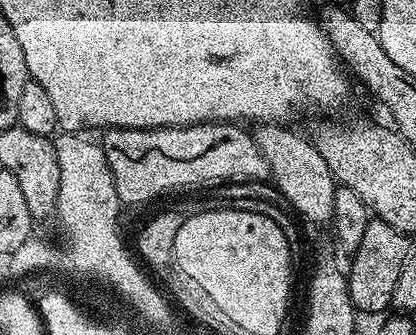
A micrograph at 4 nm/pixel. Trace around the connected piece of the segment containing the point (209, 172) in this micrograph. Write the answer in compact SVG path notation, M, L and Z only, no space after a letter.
M193 123L190 127L153 127L131 129L111 127L100 136L107 165L111 165L111 177L115 177L115 189L122 204L151 203L165 197L168 191L180 187L217 187L225 183L261 183L270 178L267 157L259 149L256 138L235 123Z

